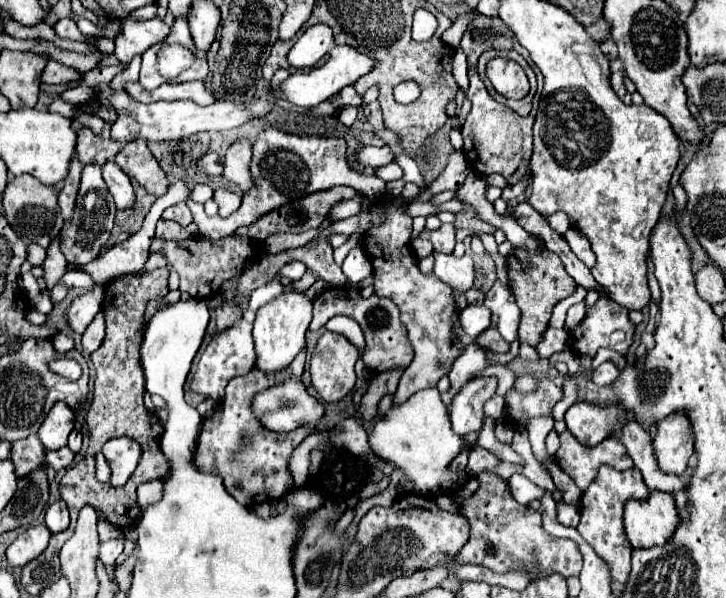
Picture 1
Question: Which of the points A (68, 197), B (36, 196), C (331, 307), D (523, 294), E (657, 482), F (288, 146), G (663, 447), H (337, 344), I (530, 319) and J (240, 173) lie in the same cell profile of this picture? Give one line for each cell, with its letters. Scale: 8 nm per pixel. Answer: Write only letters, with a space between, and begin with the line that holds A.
A
B
C
D I
E
F
G
H
J

